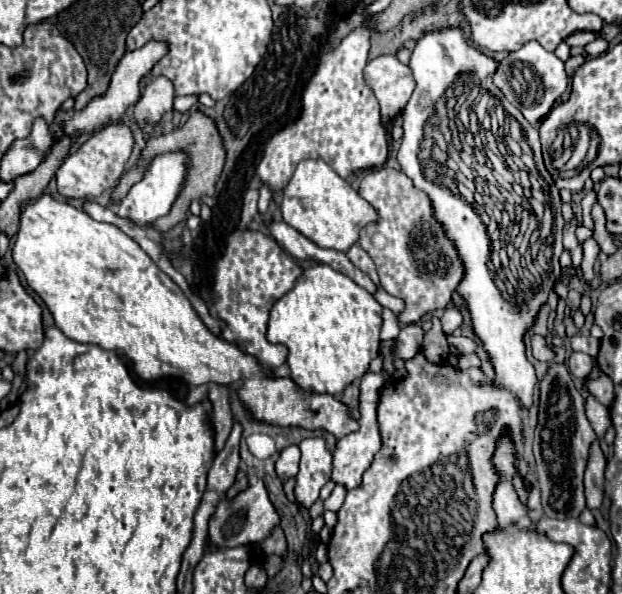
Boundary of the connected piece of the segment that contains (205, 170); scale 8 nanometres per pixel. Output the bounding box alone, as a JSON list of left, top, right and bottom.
[111,112,225,232]

